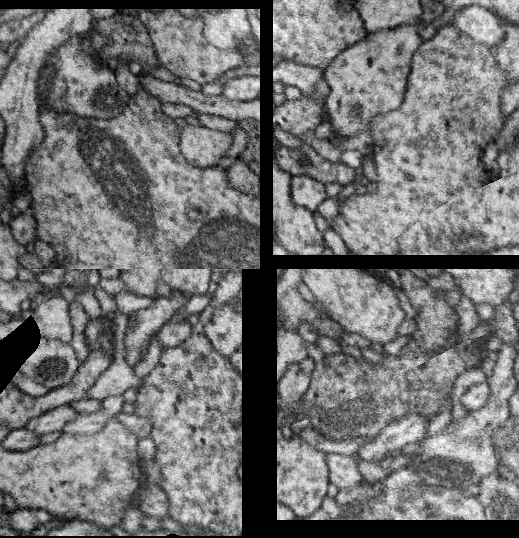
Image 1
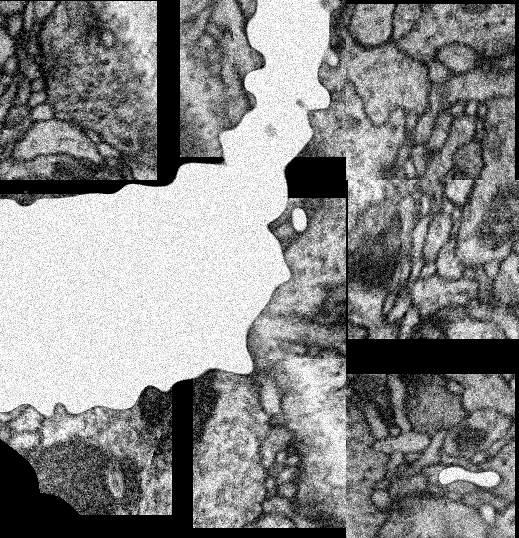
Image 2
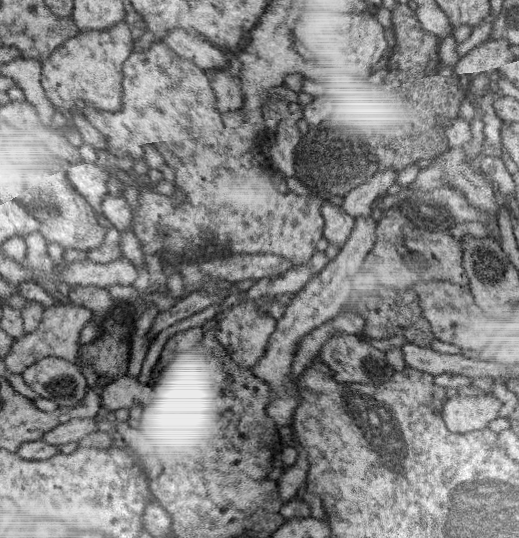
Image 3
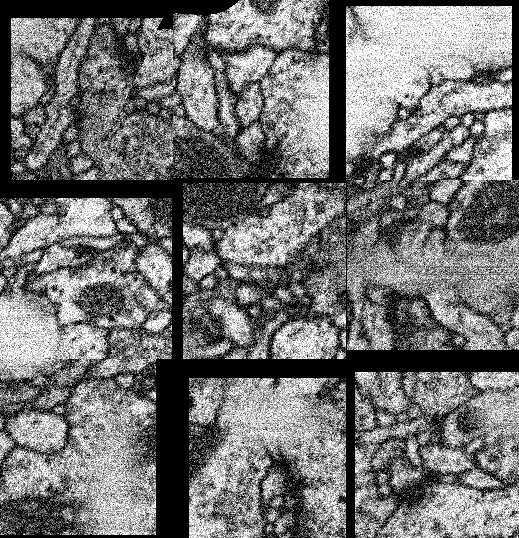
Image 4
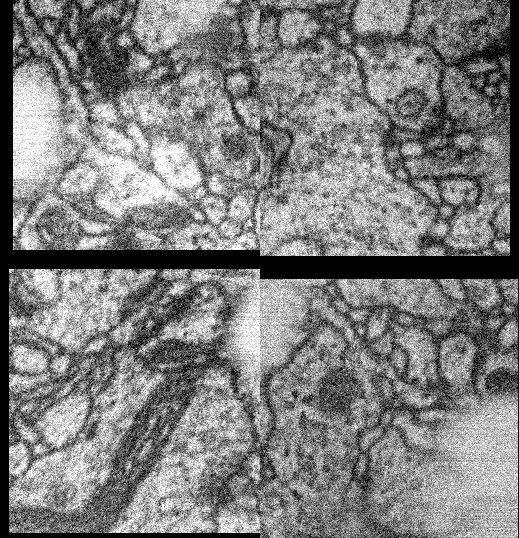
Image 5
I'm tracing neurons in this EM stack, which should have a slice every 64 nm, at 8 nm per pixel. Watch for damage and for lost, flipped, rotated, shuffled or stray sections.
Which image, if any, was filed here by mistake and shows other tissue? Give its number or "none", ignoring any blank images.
none

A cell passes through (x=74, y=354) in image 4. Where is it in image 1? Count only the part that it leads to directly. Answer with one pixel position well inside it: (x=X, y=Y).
(x=179, y=42)

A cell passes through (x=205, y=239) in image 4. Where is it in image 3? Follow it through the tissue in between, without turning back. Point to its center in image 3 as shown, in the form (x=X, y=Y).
(x=358, y=202)

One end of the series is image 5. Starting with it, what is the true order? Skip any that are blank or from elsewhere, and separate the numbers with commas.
5, 1, 3, 2, 4

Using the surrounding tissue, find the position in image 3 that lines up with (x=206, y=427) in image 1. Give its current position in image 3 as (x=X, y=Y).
(x=220, y=437)

